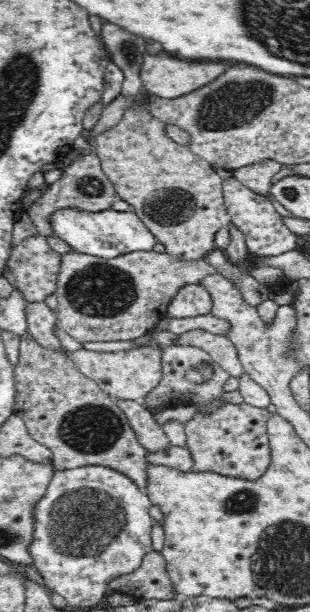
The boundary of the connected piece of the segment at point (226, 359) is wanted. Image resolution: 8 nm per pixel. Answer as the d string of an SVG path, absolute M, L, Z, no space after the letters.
M191 329L177 336L171 343L171 346L173 345L183 345L183 347L187 345L202 350L206 355L213 357L214 363L226 368L230 376L237 380L246 373L237 357L237 350L225 336L214 335L205 329Z

